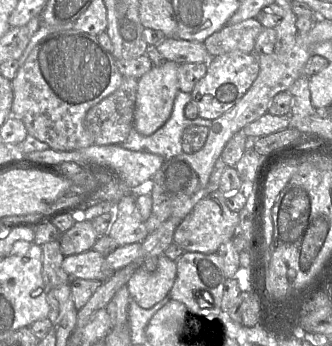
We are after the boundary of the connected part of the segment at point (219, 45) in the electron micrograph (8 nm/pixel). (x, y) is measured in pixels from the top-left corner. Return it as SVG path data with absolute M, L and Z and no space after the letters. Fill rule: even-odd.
M256 18L233 25L226 24L203 42L212 57L230 53L254 53L256 38L263 26Z

